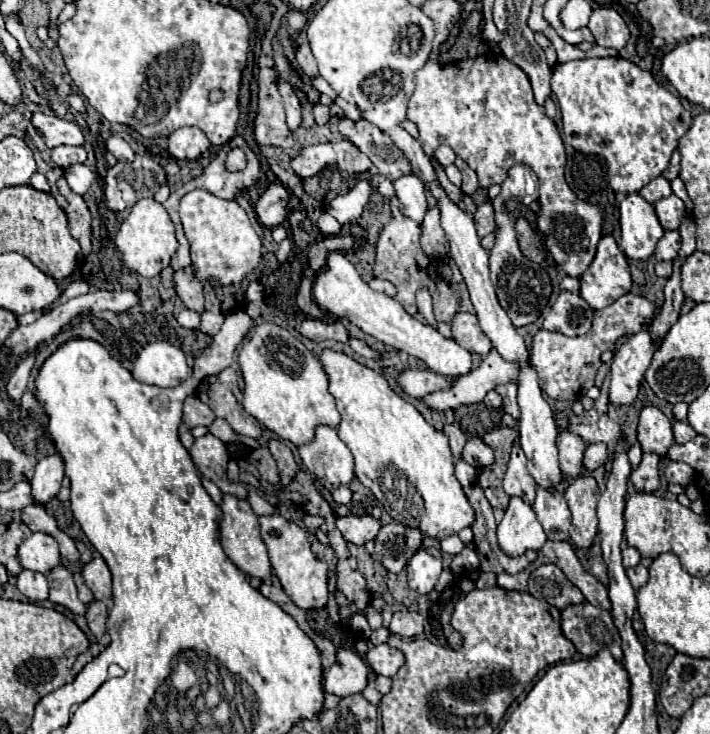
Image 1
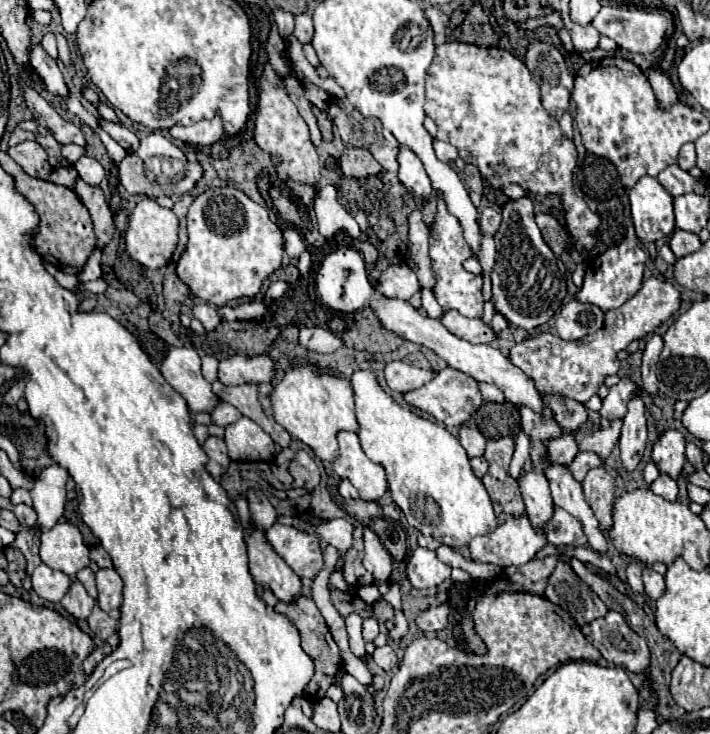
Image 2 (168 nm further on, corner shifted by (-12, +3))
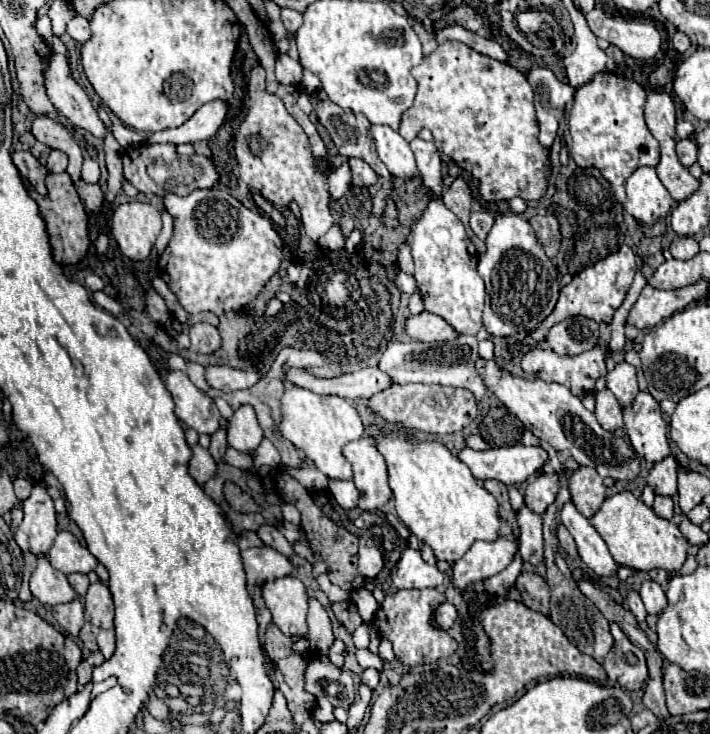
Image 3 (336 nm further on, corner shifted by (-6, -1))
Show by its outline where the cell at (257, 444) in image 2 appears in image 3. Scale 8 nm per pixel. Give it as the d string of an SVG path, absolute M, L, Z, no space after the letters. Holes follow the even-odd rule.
M244 404L232 416L228 430L228 446L246 454L248 450L256 450L260 442L262 442L262 428L256 420L256 412L250 404Z

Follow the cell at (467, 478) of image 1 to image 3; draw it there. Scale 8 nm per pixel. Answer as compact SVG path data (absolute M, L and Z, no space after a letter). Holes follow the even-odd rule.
M524 444L516 446L502 446L502 448L488 448L488 450L472 450L462 448L458 458L470 468L474 478L480 480L498 480L506 486L522 484L528 476L536 474L538 468L548 460L544 448L534 446L528 448Z

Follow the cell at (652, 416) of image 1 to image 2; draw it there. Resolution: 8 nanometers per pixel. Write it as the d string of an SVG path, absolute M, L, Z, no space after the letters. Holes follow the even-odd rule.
M662 430L660 438L654 444L652 450L652 460L656 462L660 472L668 472L668 476L676 478L684 464L686 464L686 454L684 454L684 434L678 430Z

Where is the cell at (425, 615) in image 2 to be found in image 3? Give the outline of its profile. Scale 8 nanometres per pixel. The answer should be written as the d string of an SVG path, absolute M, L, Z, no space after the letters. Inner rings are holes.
M442 604L438 610L436 610L436 624L440 626L440 628L444 628L444 630L450 630L452 628L452 624L456 622L456 618L458 618L458 610L456 610L456 606L454 604Z

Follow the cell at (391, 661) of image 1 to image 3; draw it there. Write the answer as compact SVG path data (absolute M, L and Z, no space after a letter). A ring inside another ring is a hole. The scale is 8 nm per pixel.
M366 668L360 676L360 684L366 684L372 690L378 686L378 680L380 680L380 672L376 668Z

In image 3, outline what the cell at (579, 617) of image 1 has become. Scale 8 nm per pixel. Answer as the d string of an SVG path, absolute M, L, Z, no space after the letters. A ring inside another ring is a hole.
M610 624L610 630L614 636L614 648L602 666L612 682L626 690L640 690L648 678L644 652L626 638L618 624Z

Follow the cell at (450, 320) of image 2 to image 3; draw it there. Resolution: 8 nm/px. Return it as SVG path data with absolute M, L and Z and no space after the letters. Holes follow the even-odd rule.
M426 310L410 316L406 320L404 330L412 340L420 340L420 342L442 342L442 340L454 340L454 336L458 336L450 328L450 324L446 324L446 320Z

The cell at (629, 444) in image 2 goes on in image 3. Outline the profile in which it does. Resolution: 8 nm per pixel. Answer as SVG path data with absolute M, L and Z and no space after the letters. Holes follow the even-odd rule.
M628 362L616 364L616 368L606 374L606 384L608 384L608 390L618 398L622 406L630 404L638 394L636 368Z

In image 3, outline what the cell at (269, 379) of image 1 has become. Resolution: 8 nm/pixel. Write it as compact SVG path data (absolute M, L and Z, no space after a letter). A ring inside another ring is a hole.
M288 386L282 396L282 424L280 434L290 440L296 448L304 450L306 458L310 458L320 472L324 472L332 480L352 480L352 466L344 458L342 448L364 436L362 420L356 408L338 396L320 396L300 386Z

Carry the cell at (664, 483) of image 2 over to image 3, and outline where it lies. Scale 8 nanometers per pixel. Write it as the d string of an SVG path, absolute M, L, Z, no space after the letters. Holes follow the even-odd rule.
M656 496L656 500L654 500L654 512L656 512L656 516L670 520L672 518L672 498L668 498L668 496Z

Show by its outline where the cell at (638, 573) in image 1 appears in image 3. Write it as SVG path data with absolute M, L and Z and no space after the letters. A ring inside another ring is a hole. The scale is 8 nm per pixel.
M646 580L642 584L640 596L642 596L642 602L644 602L648 614L652 614L652 616L658 616L666 608L666 604L668 604L662 586L656 584L656 582L652 582L652 580Z

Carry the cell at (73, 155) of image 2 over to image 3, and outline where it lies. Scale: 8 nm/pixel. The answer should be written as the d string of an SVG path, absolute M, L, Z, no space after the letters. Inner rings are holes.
M52 150L48 156L48 162L46 162L46 168L48 168L48 172L64 172L66 164L68 164L68 156L60 150Z

